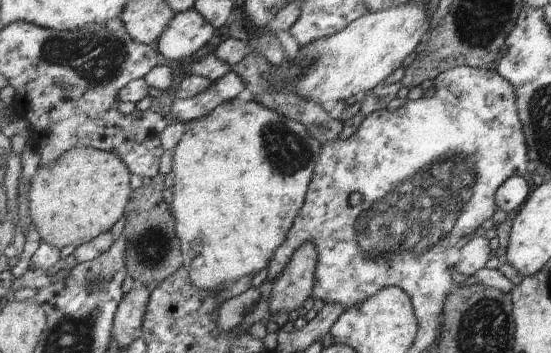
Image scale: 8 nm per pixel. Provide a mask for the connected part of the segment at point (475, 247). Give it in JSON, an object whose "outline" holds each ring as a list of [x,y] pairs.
{"outline":[[[490,234],[483,236],[475,236],[464,247],[460,249],[462,257],[456,265],[456,271],[467,277],[475,276],[481,268],[487,266],[487,262],[491,260],[493,249],[489,242]]]}

